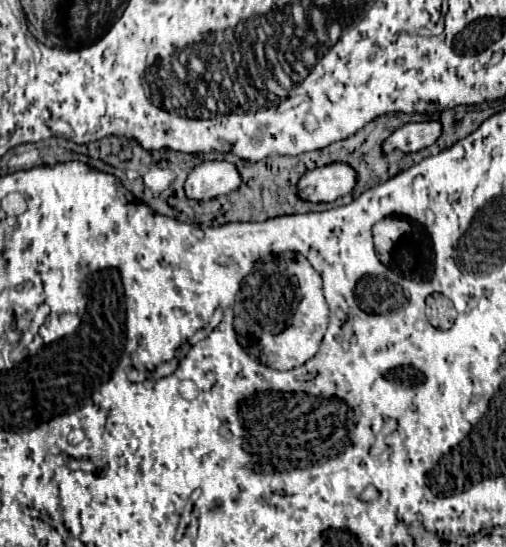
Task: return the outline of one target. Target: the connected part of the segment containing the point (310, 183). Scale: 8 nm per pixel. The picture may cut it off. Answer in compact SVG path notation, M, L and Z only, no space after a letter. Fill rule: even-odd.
M331 163L307 171L297 183L297 195L311 203L331 203L355 187L355 171L345 163Z

